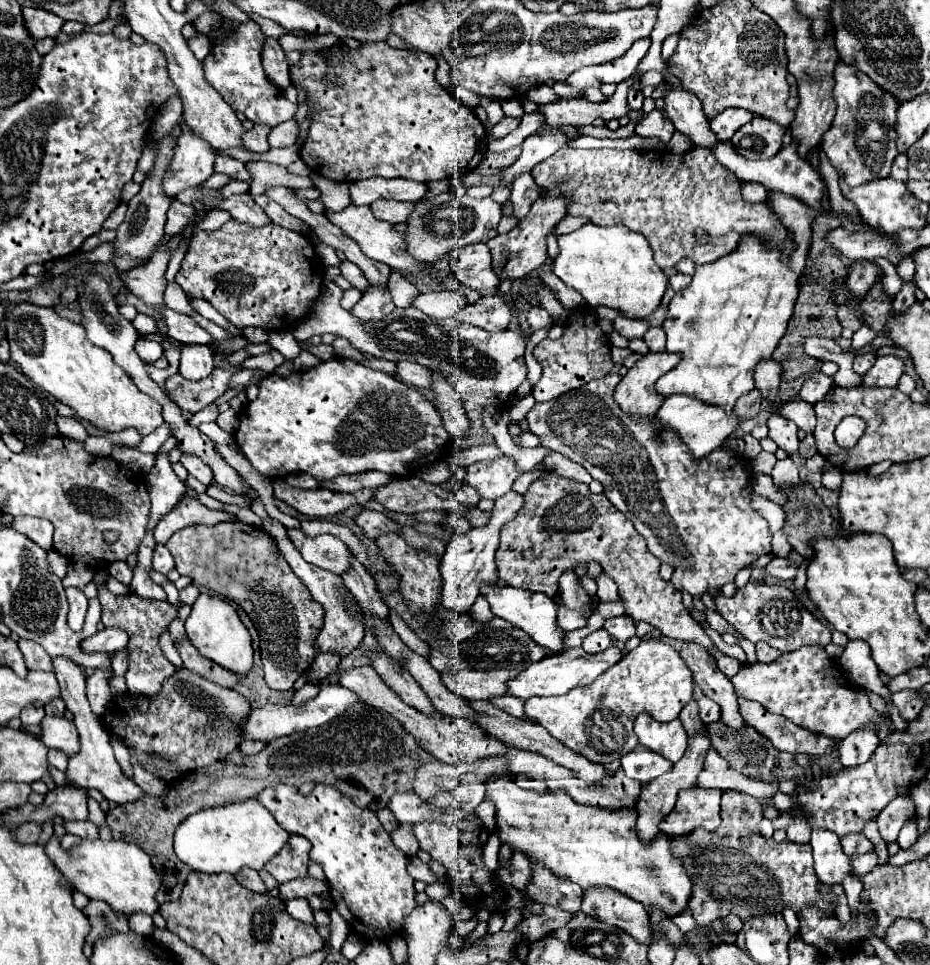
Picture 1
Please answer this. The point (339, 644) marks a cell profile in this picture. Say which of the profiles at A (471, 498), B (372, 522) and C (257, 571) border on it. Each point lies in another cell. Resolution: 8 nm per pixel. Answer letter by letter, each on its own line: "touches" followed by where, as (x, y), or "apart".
A: apart
B: apart
C: touches (302, 582)

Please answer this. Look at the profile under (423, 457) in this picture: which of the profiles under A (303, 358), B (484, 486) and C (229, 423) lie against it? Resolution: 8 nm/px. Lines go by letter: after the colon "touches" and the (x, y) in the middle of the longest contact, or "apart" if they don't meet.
A: touches (310, 367)
B: apart
C: touches (238, 423)

